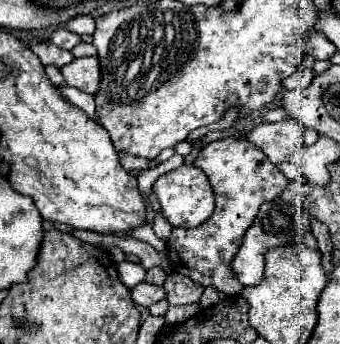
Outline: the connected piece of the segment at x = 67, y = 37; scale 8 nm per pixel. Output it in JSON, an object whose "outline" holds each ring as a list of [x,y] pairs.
{"outline":[[[59,29],[59,31],[55,31],[53,35],[51,35],[51,39],[49,39],[53,45],[57,45],[57,47],[61,47],[61,49],[67,49],[67,51],[71,51],[77,43],[81,43],[81,37],[77,35],[77,33],[71,33],[71,31],[67,31],[67,29]]]}

